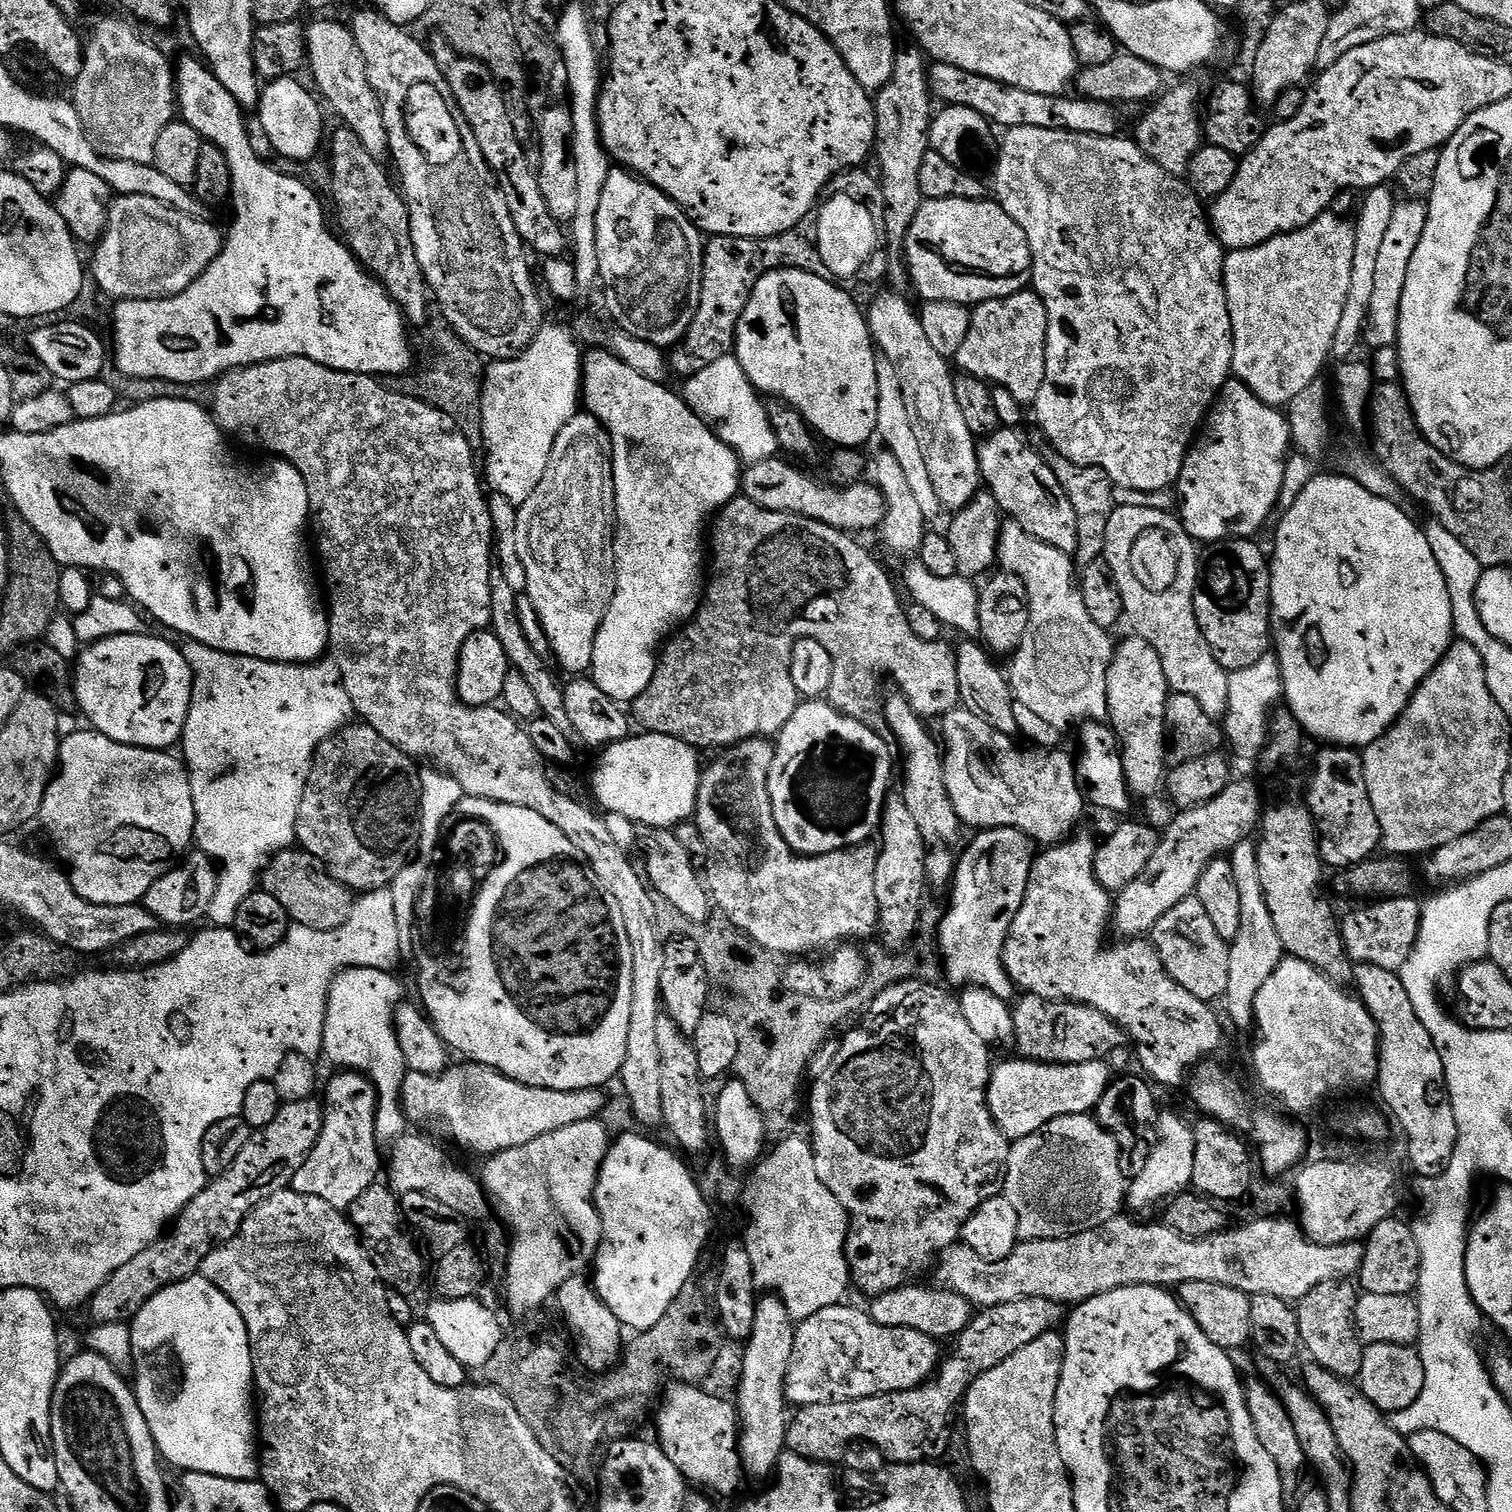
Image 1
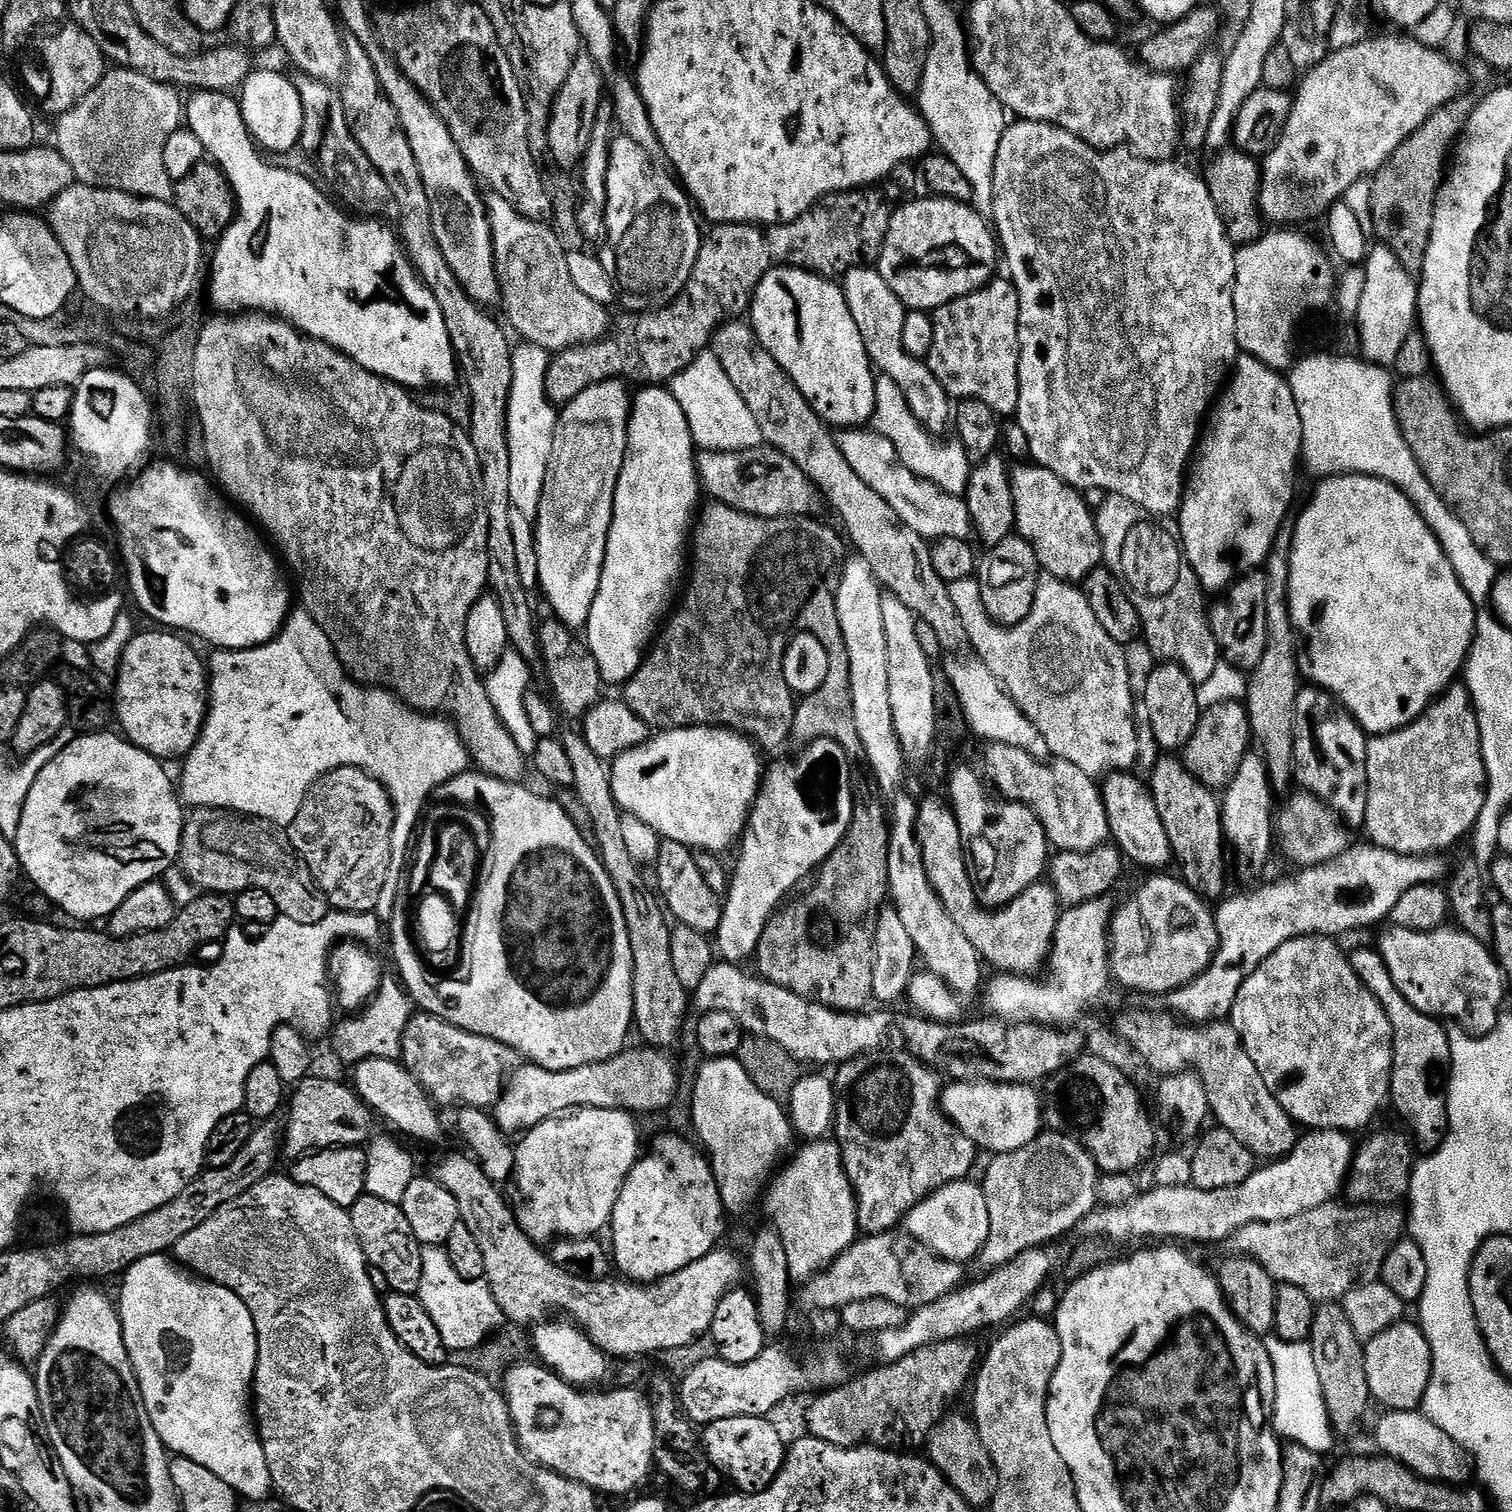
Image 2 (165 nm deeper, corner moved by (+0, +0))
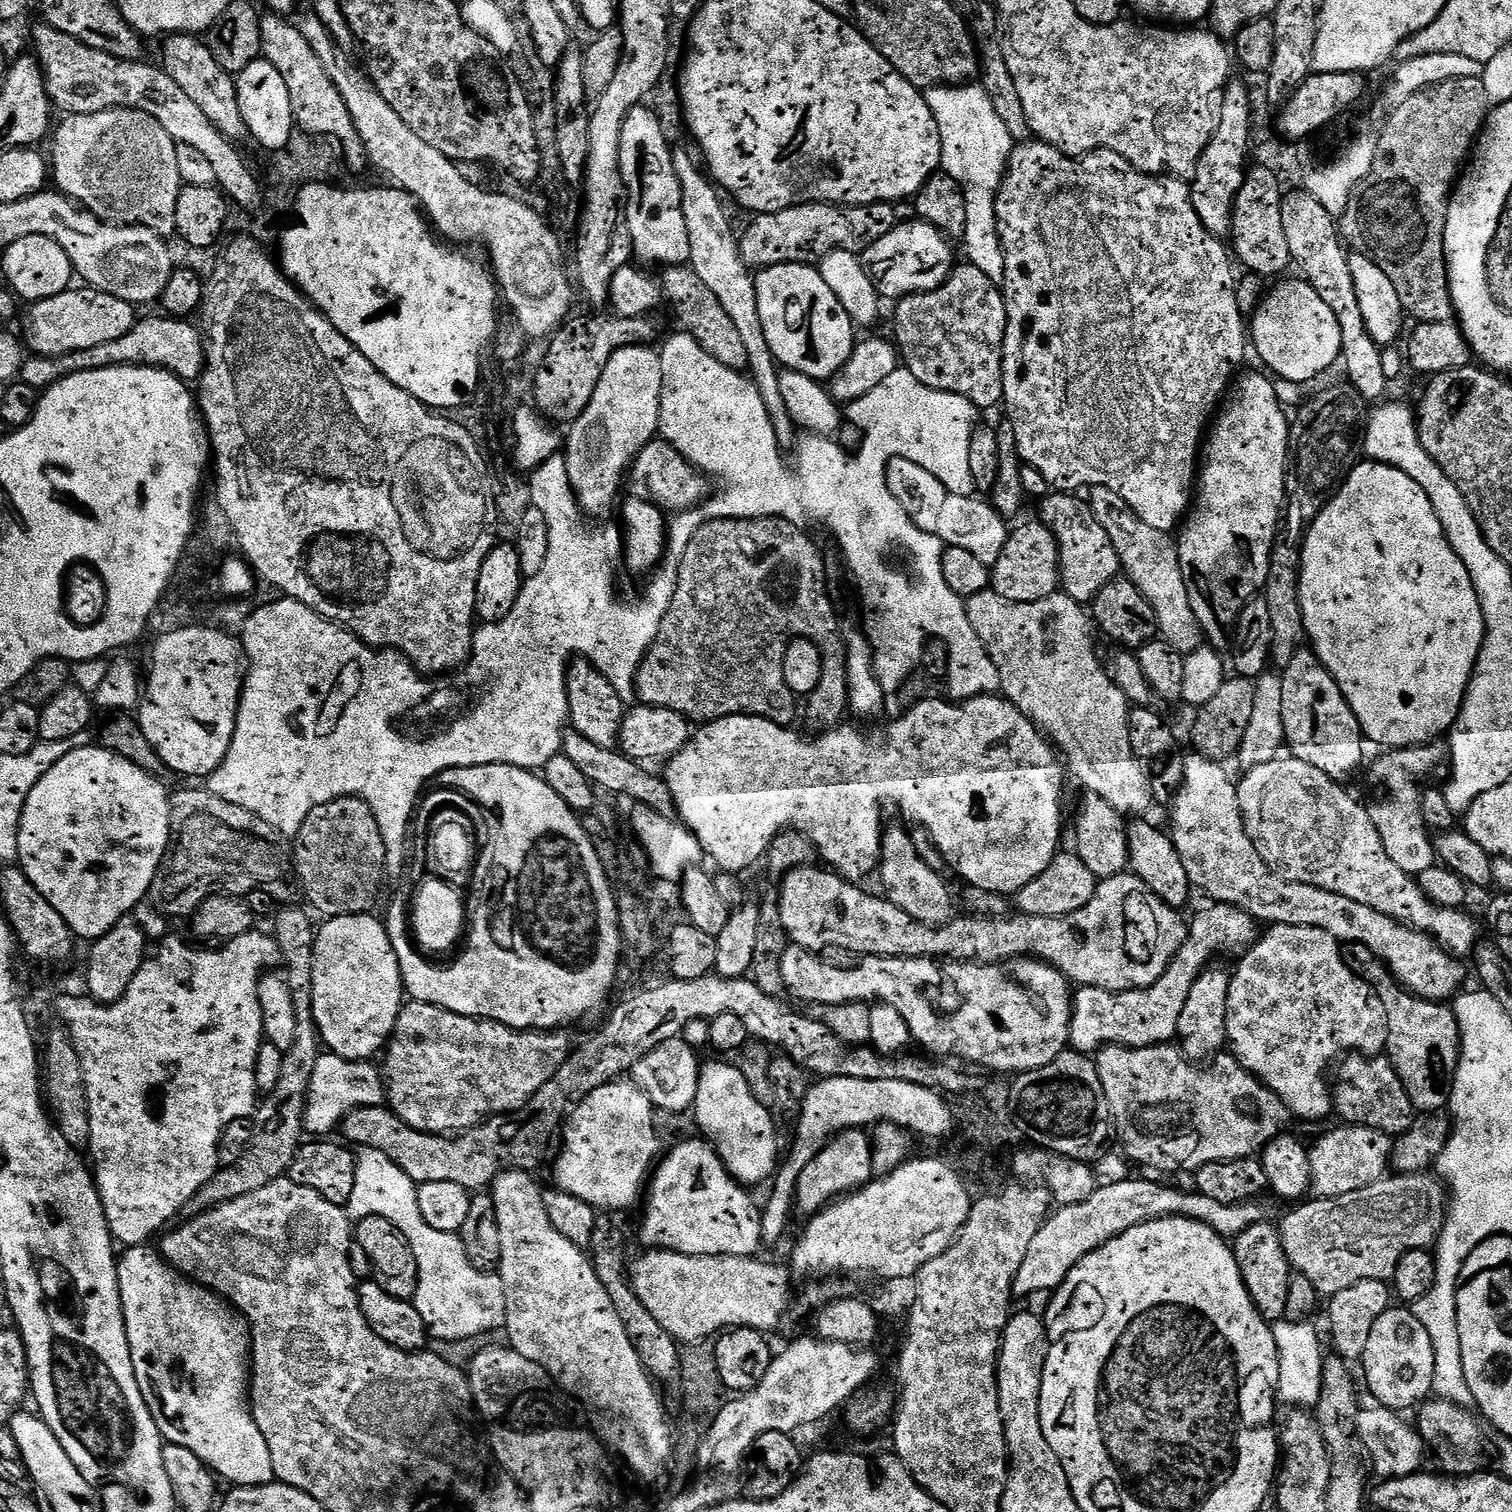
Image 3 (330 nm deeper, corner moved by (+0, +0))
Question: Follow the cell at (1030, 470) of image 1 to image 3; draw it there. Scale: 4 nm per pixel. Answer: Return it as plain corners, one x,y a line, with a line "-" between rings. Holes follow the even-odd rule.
1053,491
1039,501
1040,523
1054,534
1060,547
1060,588
1079,604
1091,605
1093,598
1106,586
1106,582
1121,575
1120,559
1110,542
1110,534
1102,530
1098,518
1094,518
1092,505
1079,500
1075,494

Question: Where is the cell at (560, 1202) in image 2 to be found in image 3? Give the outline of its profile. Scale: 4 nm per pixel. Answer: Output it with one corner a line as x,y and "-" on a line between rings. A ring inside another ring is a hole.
628,1078
604,1084
598,1090
594,1090
594,1094
587,1096
582,1103
575,1105
562,1128
564,1145
561,1146
560,1157
556,1160
555,1187
586,1202
595,1210
628,1208
639,1196
641,1199
646,1177
657,1159
653,1153
655,1144
652,1142
652,1123
650,1122
652,1107
647,1094

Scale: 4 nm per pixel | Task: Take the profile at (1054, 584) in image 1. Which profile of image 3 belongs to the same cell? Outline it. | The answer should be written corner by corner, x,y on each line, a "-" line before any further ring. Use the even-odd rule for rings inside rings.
989,588
981,594
967,597
965,608
974,634
978,634
994,666
998,666
1000,692
1004,699
1018,706
1018,710
1034,721
1055,745
1071,779
1073,776
1084,790
1110,802
1110,806
1125,817
1143,817
1144,811
1154,802
1152,781
1149,773
1144,773
1145,765
1137,760
1131,746
1130,705
1126,694
1118,690
1108,675
1105,661
1096,657
1096,640
1092,637
1094,621
1085,605
1070,598
1063,590
1038,602
1015,604

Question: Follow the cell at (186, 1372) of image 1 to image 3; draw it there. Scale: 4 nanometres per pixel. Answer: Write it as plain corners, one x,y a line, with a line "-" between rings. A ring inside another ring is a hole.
132,1246
128,1252
119,1257
116,1269
118,1270
118,1286
122,1298
122,1310
124,1311
124,1325
126,1326
126,1338
130,1358
134,1362
134,1374
138,1378
138,1386
142,1390
142,1398
158,1426
161,1437
169,1444
186,1446
198,1459
221,1481
228,1480
229,1485
241,1484
242,1486
258,1486
269,1484
274,1479
272,1463
270,1462
270,1446
266,1446
266,1438
262,1438
262,1430
258,1430
258,1422
254,1422
250,1407
250,1329
247,1320
228,1303
222,1296
217,1296
210,1288
204,1288
186,1276
180,1275
159,1251
148,1246

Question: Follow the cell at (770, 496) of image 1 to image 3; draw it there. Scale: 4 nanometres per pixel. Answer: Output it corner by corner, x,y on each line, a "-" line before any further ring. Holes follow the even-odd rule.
663,438
652,440
632,461
630,484
637,488
643,499
651,500
657,508
668,514
679,514
703,505
709,499
709,477
693,466
674,446

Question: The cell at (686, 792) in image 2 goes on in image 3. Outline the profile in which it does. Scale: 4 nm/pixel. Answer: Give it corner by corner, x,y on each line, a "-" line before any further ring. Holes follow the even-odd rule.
993,694
990,696
975,696
973,700
965,700
963,702
953,702
951,699
943,698
944,700
924,700
921,704
916,704
912,709
909,710
905,716
900,716
897,720
892,720
884,728
884,734
880,738
872,738
867,736
860,728
855,728
852,724
847,724
847,722
841,723
837,727
831,727
827,730
821,731
813,741
803,740
798,733
794,731
791,727
784,727
782,725
776,725
774,722
767,721
766,718
754,717
750,715
735,715
735,716
724,716
721,720
710,720
707,721
703,726
697,727
695,729
694,735
691,740
688,741
688,747
683,748
683,750
673,756
671,760
667,761
666,768
666,779
668,785
671,788
671,793
675,796
677,815
682,821
684,819
683,827
687,829
691,835
696,837
696,841
700,844
700,851
705,857
708,856
717,865
715,866
719,871
722,872
735,872
737,874
744,874
751,864
756,864
759,860
763,861
765,859
768,848
771,843
774,842
774,838
780,832
785,829
796,829
801,834
807,836
811,840
814,848
816,849
819,859
823,861
825,865
831,871
835,872
836,875
844,877
845,880
851,880
853,882
860,882
863,876
868,876
877,871
878,865
880,863
880,837
882,835
882,823
880,824
880,803
884,804
897,804
900,807
900,812
905,816
903,819
907,821
909,825
917,826
923,828
923,831
927,832
932,840
936,844
936,849
942,854
942,858
945,859
947,867
949,869
956,871
962,879
965,880
965,885
971,886
973,888
981,888
987,892
998,892
1001,894
1015,894
1018,890
1022,890
1022,886
1026,886
1026,882
1034,882
1034,878
1038,878
1038,874
1042,874
1042,870
1046,870
1046,866
1050,866
1050,862
1054,857
1056,857
1057,852
1061,851
1062,844
1060,844
1060,799
1064,796
1064,776
1066,780
1066,768
1062,763
1061,757
1057,755
1054,751
1053,745
1050,743
1047,736
1036,727
1034,721
1030,718
1026,718
1026,714
1022,714
1022,710
1018,710
1018,706
1014,706
1010,701
1005,700
1003,695

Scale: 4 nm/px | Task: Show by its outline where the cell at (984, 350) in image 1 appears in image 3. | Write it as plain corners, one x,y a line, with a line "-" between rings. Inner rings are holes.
967,262
961,264
961,268
960,265
953,267
952,273
948,276
948,281
942,286
938,286
929,292
903,296
900,300
895,301
896,336
894,335
894,343
903,367
907,368
910,374
914,374
914,378
918,378
918,382
922,382
922,386
930,386
930,390
938,390
939,392
953,392
962,398
966,398
977,410
984,410
984,408
994,407
995,404
999,405
1004,398
1004,339
1008,325
1006,302
1001,285
994,283
990,278
986,278
986,274
982,270
978,270
978,266

